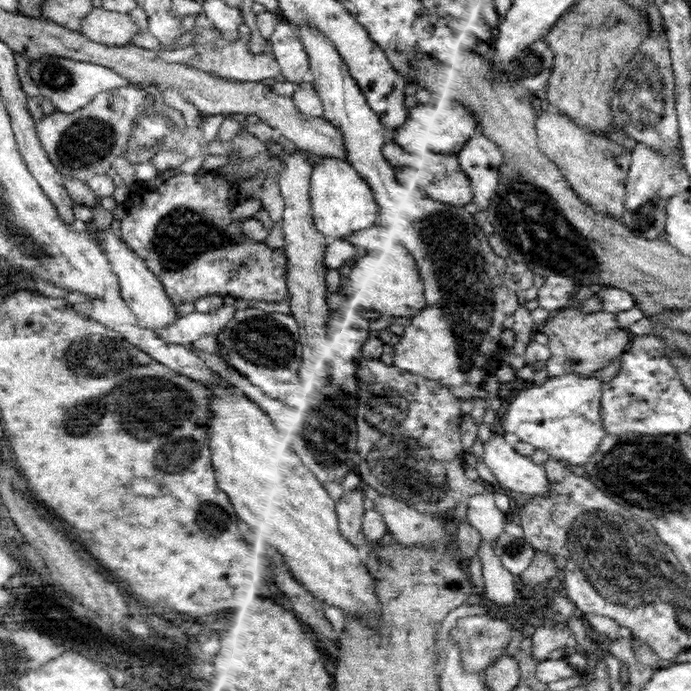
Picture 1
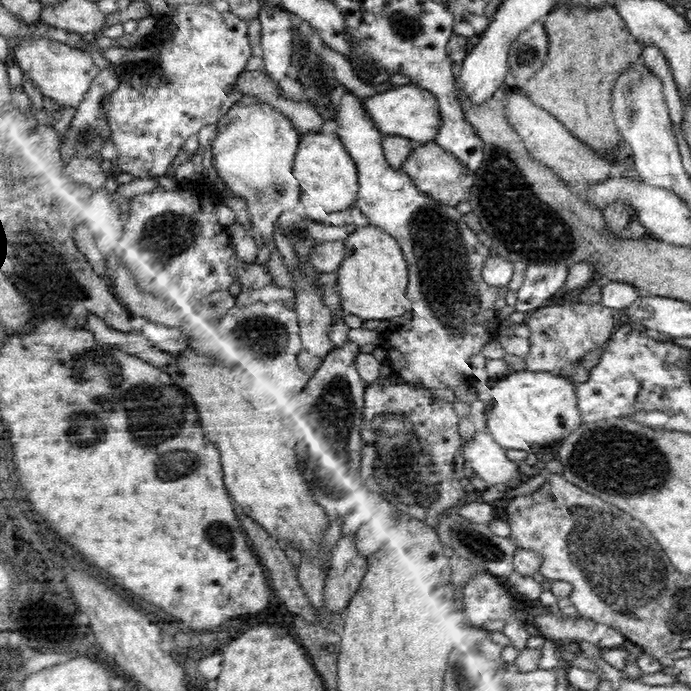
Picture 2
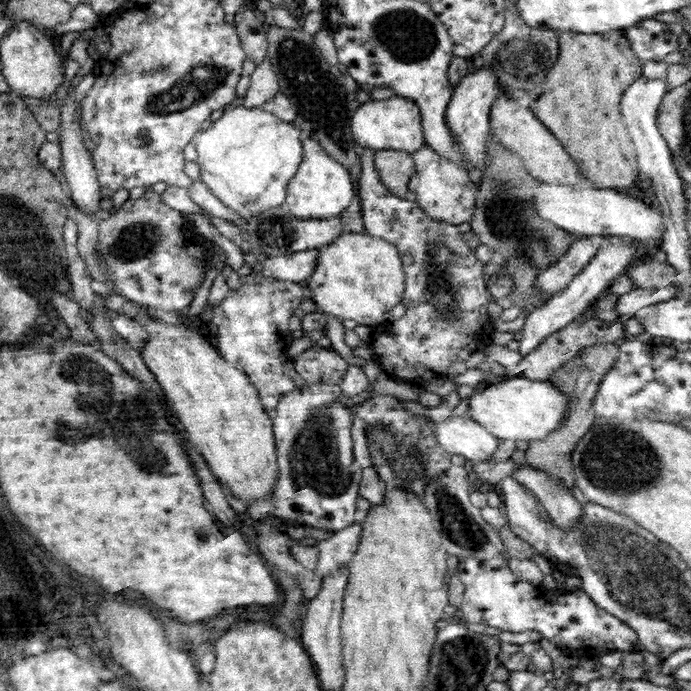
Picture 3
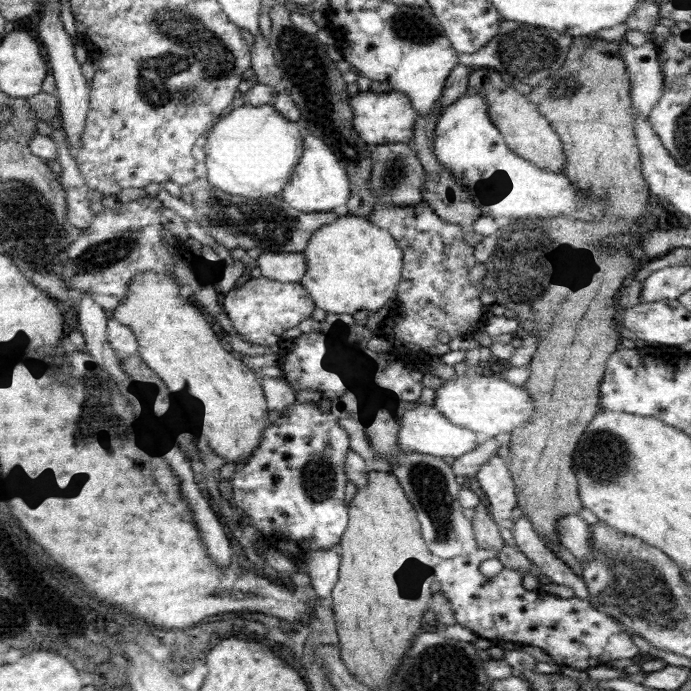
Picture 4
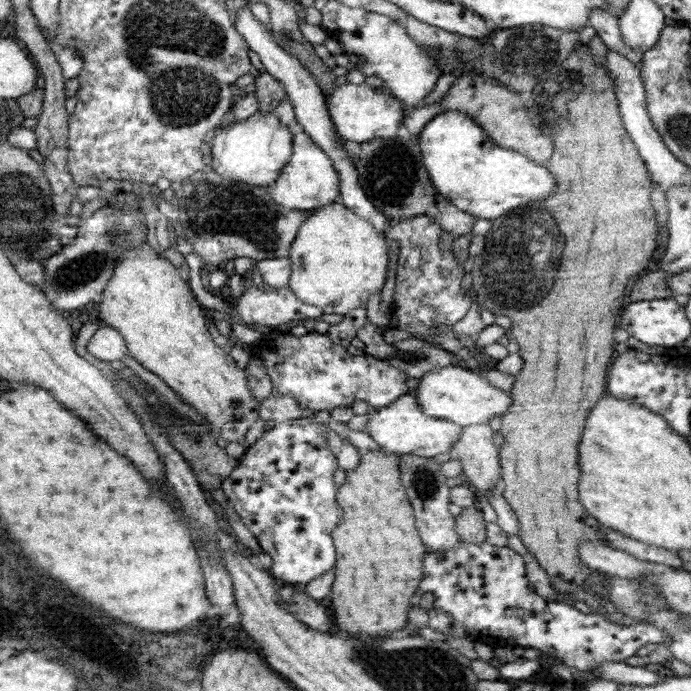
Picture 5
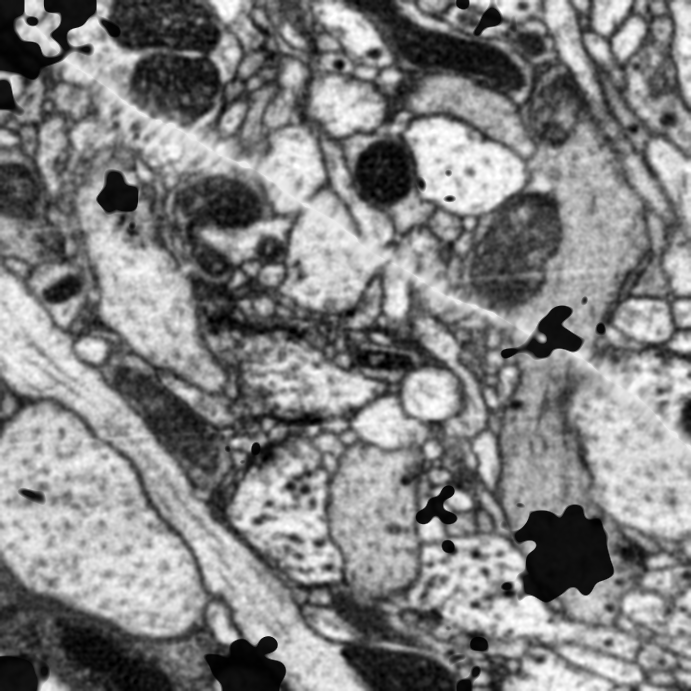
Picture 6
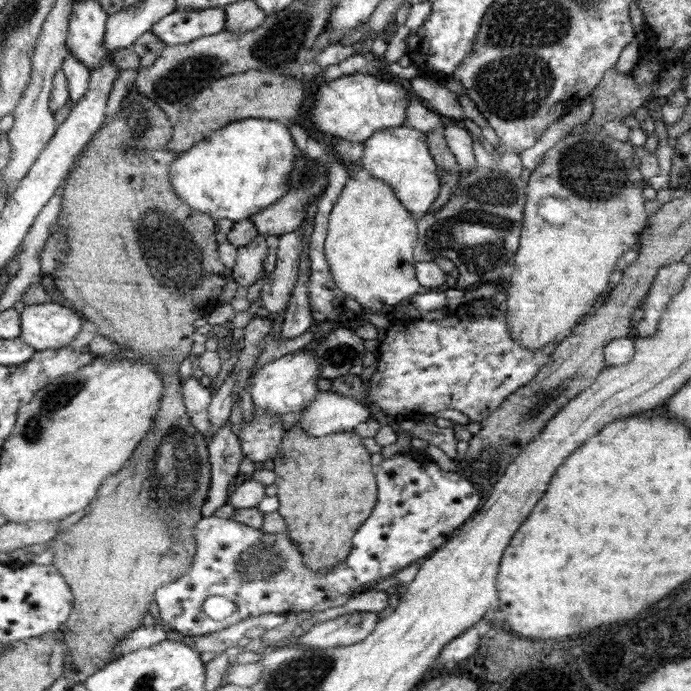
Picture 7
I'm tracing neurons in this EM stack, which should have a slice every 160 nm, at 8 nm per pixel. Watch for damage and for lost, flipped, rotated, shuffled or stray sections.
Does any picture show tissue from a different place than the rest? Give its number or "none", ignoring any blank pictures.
none

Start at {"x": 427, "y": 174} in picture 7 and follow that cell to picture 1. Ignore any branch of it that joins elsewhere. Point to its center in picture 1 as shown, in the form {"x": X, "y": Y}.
{"x": 343, "y": 204}

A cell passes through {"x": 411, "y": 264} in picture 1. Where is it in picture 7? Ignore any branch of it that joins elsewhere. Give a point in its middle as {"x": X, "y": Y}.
{"x": 369, "y": 240}

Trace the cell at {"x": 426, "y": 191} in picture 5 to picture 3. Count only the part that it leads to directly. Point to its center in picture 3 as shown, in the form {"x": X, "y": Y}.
{"x": 396, "y": 169}

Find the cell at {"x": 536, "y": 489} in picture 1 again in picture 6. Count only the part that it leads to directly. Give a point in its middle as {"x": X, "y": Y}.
{"x": 384, "y": 423}

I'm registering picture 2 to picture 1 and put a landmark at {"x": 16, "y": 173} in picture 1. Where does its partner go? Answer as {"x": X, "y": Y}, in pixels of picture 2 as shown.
{"x": 29, "y": 175}

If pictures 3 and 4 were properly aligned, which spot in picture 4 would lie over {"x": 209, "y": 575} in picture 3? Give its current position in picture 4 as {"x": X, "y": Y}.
{"x": 202, "y": 579}

